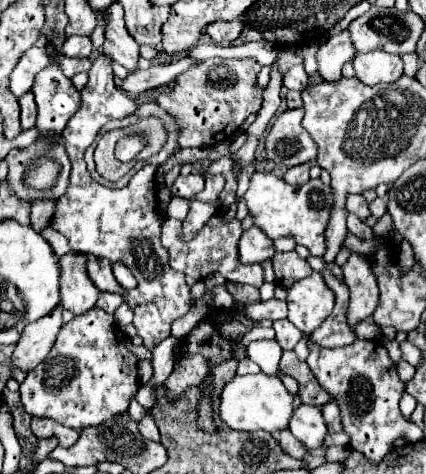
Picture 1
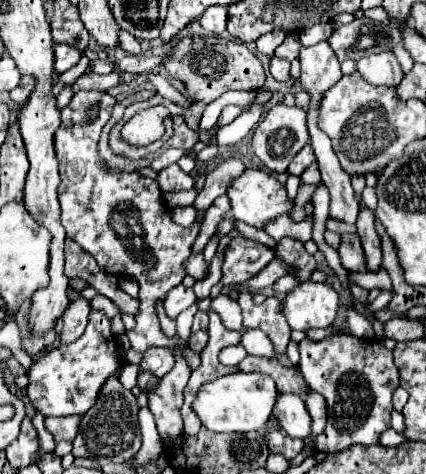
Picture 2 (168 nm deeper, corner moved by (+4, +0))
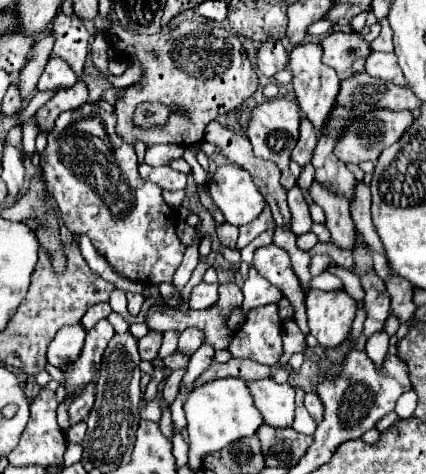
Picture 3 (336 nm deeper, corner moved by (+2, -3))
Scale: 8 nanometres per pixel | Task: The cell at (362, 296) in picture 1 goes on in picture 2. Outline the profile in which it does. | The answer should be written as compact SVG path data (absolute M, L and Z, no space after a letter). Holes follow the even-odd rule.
M342 234L342 242L338 246L338 254L340 254L342 266L348 272L366 272L362 244L360 244L356 234Z

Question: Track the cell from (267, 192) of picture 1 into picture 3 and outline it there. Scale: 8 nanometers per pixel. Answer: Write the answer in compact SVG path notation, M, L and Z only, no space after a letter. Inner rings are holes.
M222 165L210 179L210 195L216 207L232 225L254 221L266 207L266 199L248 175L238 165Z

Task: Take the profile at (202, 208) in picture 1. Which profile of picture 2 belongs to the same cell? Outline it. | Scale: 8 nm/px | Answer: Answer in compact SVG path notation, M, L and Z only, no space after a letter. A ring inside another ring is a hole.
M78 92L60 114L62 124L58 132L54 132L54 150L60 164L58 198L62 206L62 226L66 228L66 236L94 256L102 270L132 276L140 284L140 312L136 314L136 328L128 332L132 348L138 352L146 352L152 346L174 350L174 368L160 378L158 386L148 394L148 406L156 418L160 442L166 452L174 438L182 434L182 392L192 370L184 358L188 342L180 336L168 338L162 334L154 304L166 298L166 294L184 280L186 268L182 268L182 264L190 256L200 224L194 222L190 228L174 224L170 208L162 202L162 192L154 180L138 172L114 172L104 168L98 156L98 140L104 124L110 120L114 104L116 98L110 94Z

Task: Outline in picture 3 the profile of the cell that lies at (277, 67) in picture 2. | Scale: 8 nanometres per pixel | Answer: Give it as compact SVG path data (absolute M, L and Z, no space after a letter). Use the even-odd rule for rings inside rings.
M262 43L258 51L258 69L266 77L274 77L278 71L288 67L288 51L282 43Z

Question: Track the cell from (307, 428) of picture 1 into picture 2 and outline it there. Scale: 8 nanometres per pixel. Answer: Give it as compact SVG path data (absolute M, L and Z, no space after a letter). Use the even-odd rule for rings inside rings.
M278 394L272 416L292 438L306 438L310 434L310 414L298 394Z

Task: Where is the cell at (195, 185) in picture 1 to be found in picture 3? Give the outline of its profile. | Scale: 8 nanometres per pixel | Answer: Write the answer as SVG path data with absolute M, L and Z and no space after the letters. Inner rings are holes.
M144 163L140 165L140 177L156 183L160 189L166 189L166 191L186 189L186 175L180 171L174 171L172 167L150 167Z

